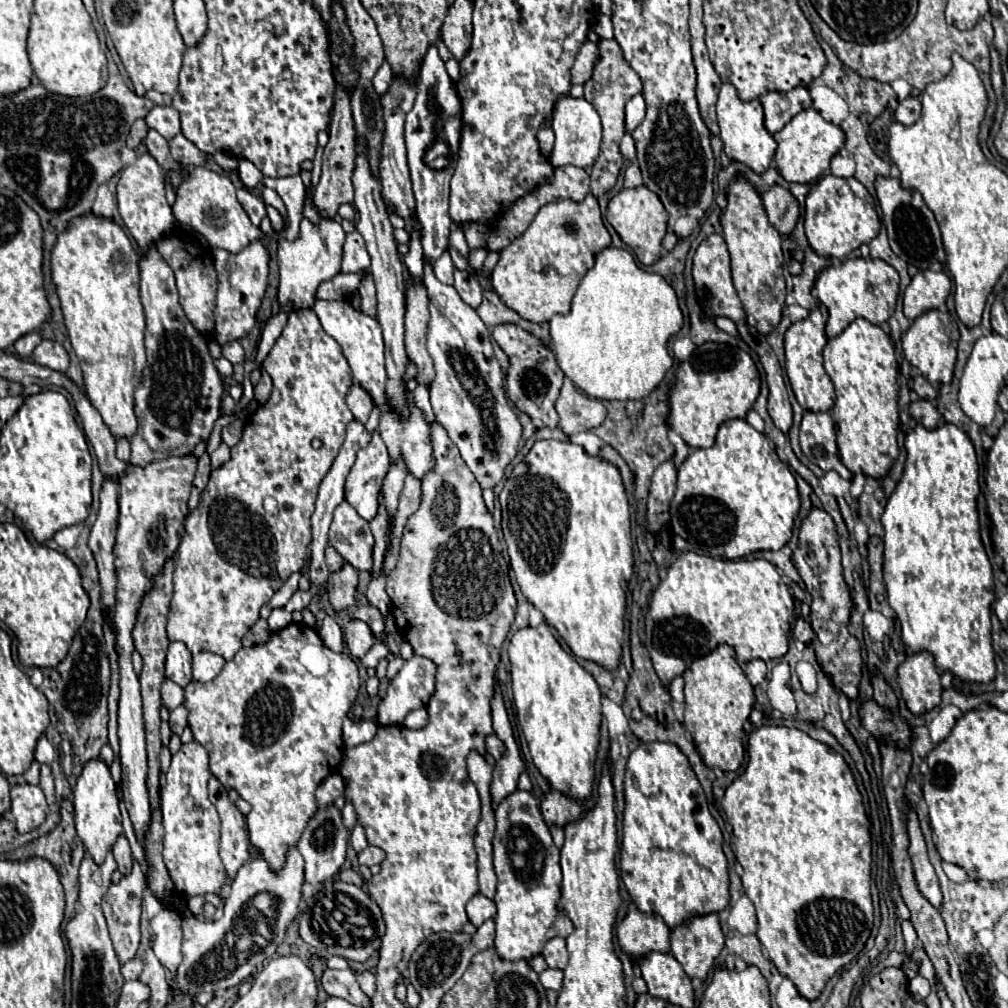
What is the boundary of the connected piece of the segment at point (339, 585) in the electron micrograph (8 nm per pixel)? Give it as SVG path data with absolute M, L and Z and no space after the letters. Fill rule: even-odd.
M344 565L340 571L336 571L328 577L326 591L328 591L330 605L336 613L354 605L356 585L358 585L358 573L352 565Z

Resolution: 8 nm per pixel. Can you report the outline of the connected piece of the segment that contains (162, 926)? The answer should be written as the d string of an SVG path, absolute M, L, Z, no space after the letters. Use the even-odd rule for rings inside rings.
M162 909L152 921L154 931L154 953L160 963L174 974L182 961L182 919L172 909Z

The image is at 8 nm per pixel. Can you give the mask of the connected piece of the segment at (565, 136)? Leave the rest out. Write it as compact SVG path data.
M560 95L560 99L554 103L552 119L554 119L554 133L556 133L556 143L550 153L552 167L562 167L562 165L590 167L600 155L600 137L602 137L600 117L592 107L592 103L570 95Z

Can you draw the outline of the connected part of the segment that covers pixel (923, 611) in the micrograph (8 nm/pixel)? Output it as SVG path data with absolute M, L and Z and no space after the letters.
M942 423L934 431L918 425L904 441L904 447L908 455L904 473L881 517L886 533L883 579L887 600L900 621L902 641L912 653L932 653L938 671L950 671L962 681L990 683L996 677L990 639L990 615L996 595L992 567L978 533L976 497L980 487L974 445L960 427Z

